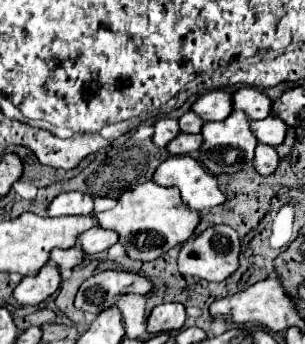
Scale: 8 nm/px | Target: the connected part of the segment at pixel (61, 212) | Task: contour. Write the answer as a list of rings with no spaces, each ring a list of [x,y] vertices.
[[[64,192],[56,196],[48,206],[48,216],[80,216],[92,212],[94,212],[94,200],[90,194],[84,192]]]

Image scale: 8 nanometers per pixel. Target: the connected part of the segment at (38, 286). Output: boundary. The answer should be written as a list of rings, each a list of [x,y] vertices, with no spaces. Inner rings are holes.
[[[46,264],[36,276],[26,276],[18,284],[18,288],[14,290],[14,298],[18,300],[18,304],[40,304],[58,290],[60,282],[60,270],[54,264]]]

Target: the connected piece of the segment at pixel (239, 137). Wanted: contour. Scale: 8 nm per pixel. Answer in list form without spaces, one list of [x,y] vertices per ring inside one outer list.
[[[234,110],[232,116],[228,116],[228,120],[224,122],[206,122],[202,136],[204,144],[198,150],[198,160],[216,176],[240,172],[248,162],[254,160],[254,148],[258,146],[258,140],[250,130],[248,116],[240,110]]]

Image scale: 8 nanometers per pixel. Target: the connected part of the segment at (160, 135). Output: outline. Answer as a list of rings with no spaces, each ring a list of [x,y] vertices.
[[[164,118],[164,120],[158,120],[154,124],[154,144],[156,146],[166,146],[172,138],[176,138],[180,134],[180,126],[178,126],[178,120],[170,120],[170,118]]]

